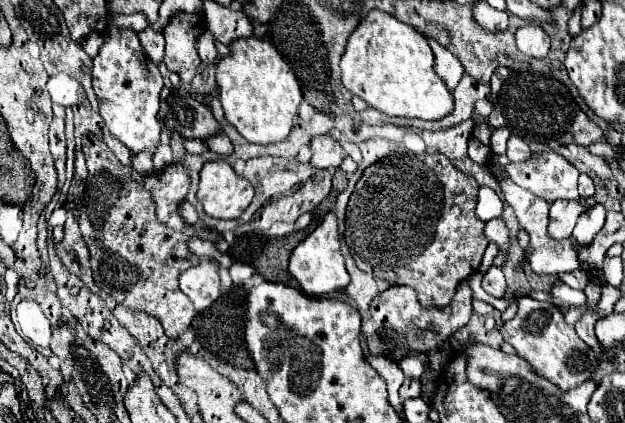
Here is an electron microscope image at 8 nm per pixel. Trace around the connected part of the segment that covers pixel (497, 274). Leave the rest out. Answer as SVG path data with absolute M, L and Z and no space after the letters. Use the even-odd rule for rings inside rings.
M491 266L487 270L487 274L483 276L483 290L495 298L503 298L505 292L507 292L507 282L505 282L505 276L499 268Z

